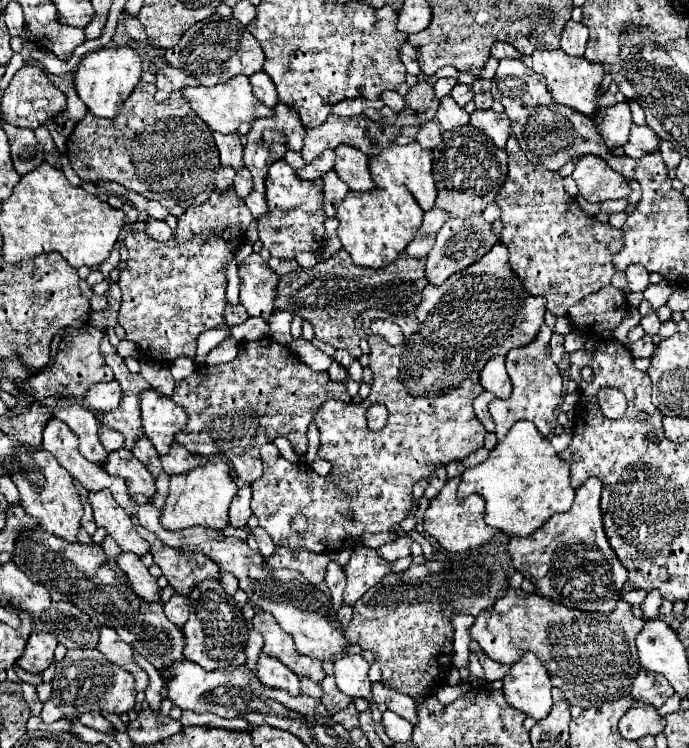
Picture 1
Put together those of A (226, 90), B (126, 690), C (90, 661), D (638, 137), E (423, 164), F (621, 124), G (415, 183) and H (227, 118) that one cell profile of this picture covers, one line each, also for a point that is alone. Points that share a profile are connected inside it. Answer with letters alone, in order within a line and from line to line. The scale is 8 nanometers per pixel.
A H
B C
D
E G
F

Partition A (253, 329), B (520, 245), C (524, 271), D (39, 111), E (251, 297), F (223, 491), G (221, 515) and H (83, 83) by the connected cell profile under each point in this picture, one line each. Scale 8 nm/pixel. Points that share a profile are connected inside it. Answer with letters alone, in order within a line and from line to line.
A
B C
D
E
F G
H

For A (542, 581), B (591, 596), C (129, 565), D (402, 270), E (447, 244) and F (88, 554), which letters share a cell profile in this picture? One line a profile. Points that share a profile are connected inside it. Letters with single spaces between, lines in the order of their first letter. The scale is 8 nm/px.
A B
C
D
E
F

